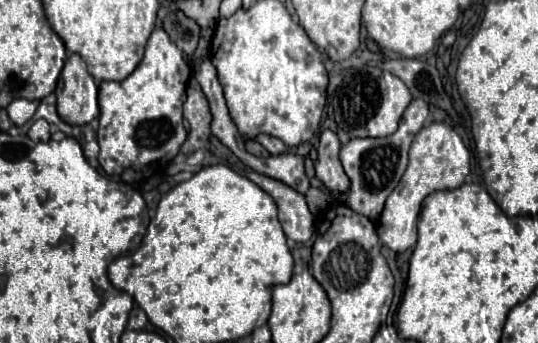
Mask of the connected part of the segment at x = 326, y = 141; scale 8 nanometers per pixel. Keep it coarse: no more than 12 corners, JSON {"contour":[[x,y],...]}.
{"contour":[[323,130],[315,164],[317,178],[329,190],[345,194],[349,178],[341,166],[341,142]]}

